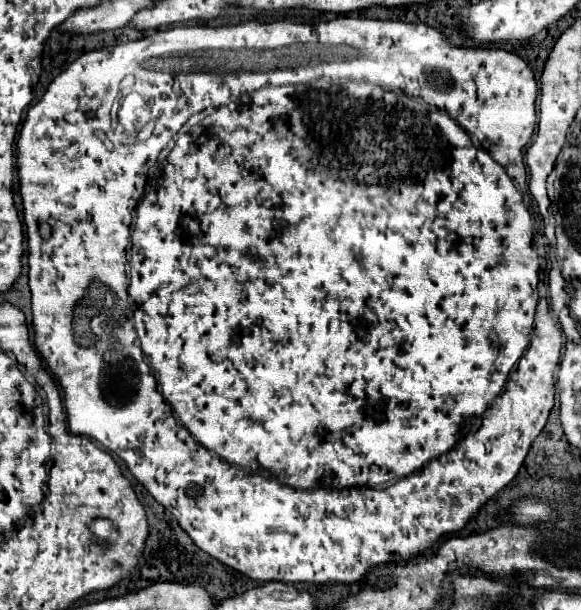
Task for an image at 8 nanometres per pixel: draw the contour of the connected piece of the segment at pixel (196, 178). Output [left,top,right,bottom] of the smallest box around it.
[16,16,565,584]

